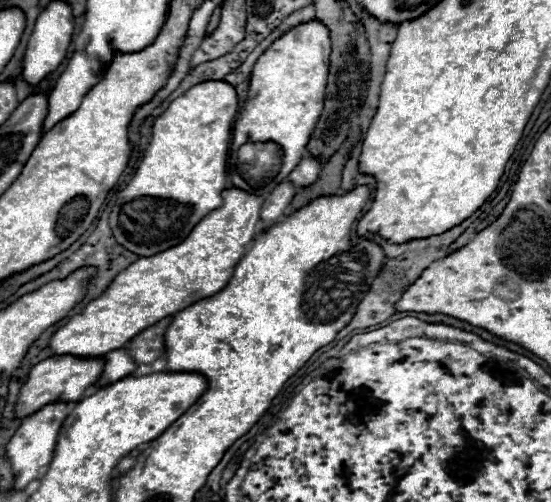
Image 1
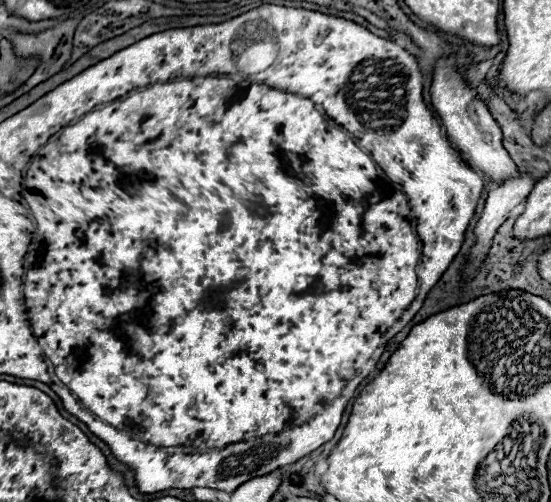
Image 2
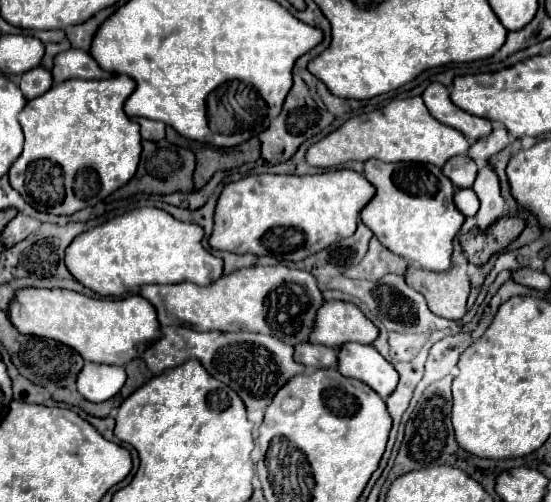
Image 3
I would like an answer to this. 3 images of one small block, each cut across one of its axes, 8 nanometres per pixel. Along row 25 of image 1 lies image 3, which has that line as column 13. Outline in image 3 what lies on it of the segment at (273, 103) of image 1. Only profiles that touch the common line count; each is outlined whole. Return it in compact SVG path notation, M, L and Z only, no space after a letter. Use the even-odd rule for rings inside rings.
M24 288L12 300L8 316L20 334L52 338L72 346L86 362L96 364L126 366L138 358L148 344L162 338L156 308L138 294L124 300L96 300L72 290Z

